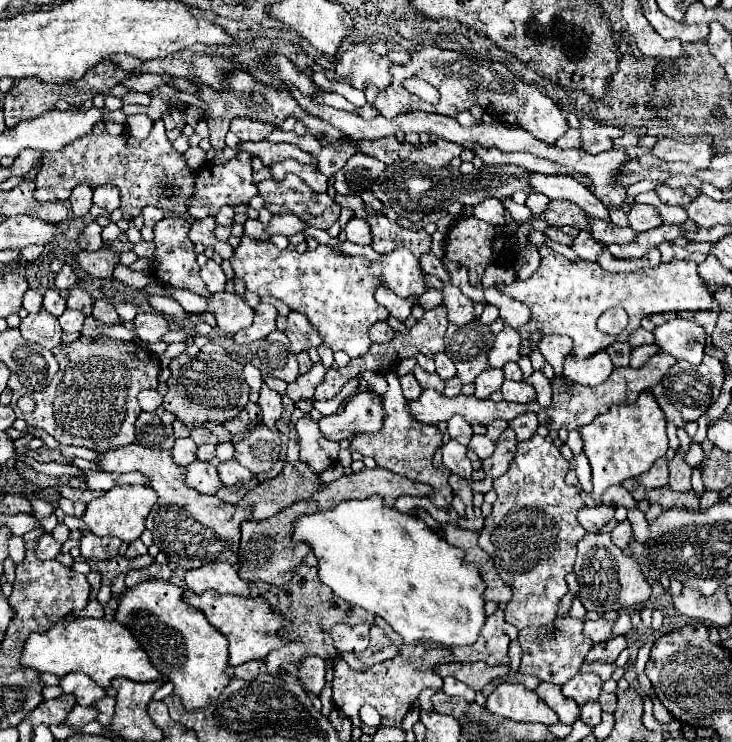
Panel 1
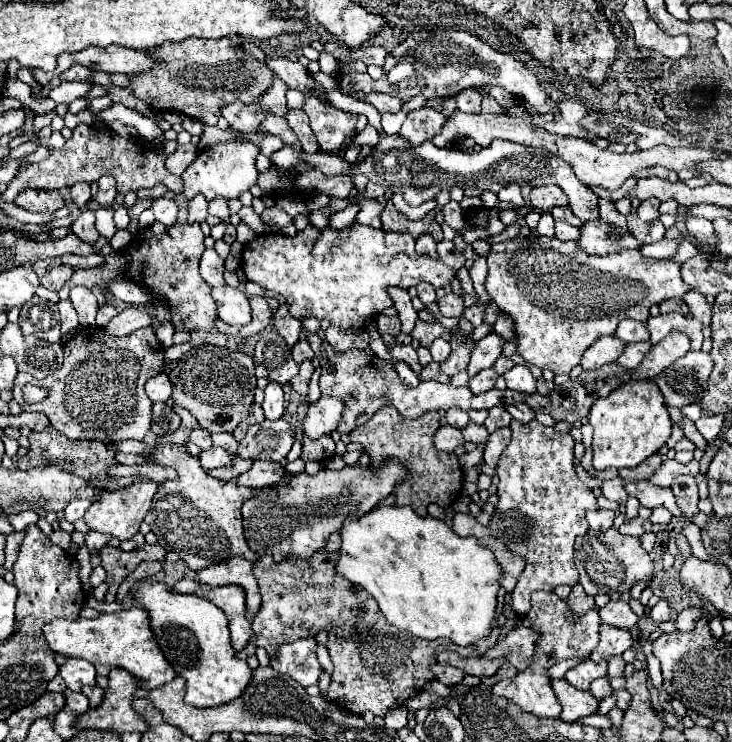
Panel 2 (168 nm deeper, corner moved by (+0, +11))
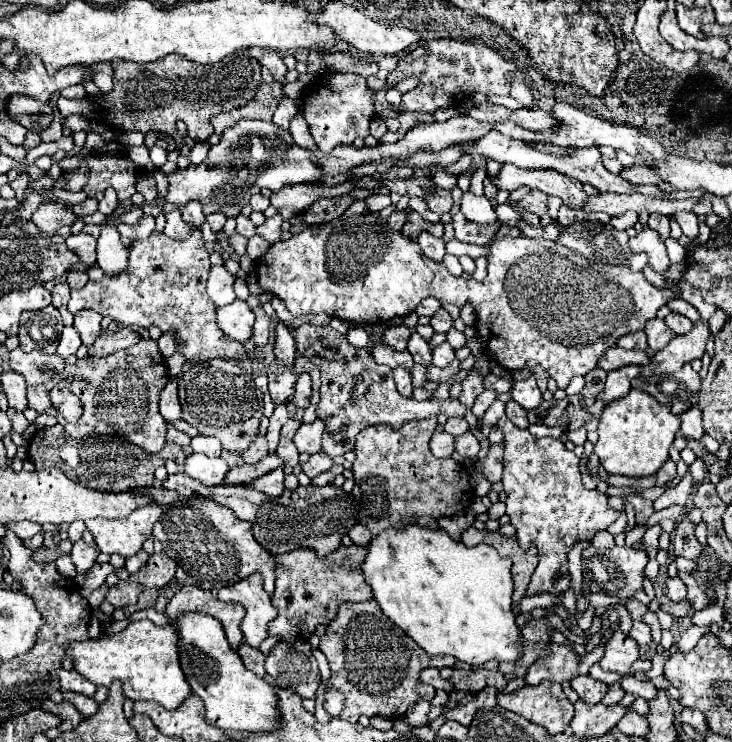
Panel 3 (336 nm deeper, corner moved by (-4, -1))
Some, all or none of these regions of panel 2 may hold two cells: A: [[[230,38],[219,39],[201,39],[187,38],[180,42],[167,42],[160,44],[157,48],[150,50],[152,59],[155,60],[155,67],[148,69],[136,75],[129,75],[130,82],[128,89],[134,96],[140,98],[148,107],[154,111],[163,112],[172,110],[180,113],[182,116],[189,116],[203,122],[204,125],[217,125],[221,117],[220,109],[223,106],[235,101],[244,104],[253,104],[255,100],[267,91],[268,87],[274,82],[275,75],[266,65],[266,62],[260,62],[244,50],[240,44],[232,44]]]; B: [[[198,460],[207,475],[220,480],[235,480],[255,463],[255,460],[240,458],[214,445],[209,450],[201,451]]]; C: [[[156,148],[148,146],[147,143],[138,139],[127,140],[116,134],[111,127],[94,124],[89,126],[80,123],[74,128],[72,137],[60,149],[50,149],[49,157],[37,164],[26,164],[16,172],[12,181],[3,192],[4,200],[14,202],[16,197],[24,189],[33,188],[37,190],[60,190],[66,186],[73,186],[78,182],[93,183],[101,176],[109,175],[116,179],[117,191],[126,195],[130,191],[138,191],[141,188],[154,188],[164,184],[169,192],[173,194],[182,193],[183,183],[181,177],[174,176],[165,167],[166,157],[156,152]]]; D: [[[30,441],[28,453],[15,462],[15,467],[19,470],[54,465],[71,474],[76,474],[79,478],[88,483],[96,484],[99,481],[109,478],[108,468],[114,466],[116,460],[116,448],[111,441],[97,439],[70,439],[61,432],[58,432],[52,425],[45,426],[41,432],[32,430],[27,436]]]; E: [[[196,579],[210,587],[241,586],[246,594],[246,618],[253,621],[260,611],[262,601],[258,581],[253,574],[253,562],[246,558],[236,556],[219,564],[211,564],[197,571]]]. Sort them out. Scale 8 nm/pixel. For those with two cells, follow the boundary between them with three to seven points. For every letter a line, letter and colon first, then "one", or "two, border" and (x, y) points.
A: one
B: two, border (233, 455), (224, 465), (207, 471)
C: one
D: one
E: one

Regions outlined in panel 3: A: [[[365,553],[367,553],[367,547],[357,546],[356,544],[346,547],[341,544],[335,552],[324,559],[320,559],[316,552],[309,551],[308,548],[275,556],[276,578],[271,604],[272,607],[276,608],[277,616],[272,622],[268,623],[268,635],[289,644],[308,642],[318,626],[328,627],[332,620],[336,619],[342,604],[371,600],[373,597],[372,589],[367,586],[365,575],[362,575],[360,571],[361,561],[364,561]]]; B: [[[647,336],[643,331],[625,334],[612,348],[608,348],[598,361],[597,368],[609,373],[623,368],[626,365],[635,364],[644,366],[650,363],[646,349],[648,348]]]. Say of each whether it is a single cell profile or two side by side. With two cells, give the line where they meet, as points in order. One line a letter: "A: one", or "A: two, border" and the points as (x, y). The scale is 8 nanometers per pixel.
A: one
B: two, border (616, 345), (625, 349), (644, 350)

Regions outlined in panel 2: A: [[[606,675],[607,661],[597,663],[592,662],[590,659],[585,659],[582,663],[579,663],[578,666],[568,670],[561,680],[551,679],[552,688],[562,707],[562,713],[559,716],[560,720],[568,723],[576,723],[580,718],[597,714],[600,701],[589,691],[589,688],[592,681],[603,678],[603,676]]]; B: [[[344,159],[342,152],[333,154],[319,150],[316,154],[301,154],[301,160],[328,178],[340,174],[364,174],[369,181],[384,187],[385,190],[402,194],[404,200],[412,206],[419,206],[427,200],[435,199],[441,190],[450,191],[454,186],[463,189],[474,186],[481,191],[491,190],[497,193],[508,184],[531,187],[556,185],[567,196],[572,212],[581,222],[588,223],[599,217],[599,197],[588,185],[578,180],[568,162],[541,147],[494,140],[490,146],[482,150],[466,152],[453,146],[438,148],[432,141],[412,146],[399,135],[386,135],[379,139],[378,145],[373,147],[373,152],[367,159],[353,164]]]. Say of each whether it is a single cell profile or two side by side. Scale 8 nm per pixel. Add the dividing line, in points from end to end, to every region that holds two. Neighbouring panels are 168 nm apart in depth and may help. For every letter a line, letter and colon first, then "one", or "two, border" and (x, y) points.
A: two, border (563, 678), (575, 687), (588, 691)
B: one

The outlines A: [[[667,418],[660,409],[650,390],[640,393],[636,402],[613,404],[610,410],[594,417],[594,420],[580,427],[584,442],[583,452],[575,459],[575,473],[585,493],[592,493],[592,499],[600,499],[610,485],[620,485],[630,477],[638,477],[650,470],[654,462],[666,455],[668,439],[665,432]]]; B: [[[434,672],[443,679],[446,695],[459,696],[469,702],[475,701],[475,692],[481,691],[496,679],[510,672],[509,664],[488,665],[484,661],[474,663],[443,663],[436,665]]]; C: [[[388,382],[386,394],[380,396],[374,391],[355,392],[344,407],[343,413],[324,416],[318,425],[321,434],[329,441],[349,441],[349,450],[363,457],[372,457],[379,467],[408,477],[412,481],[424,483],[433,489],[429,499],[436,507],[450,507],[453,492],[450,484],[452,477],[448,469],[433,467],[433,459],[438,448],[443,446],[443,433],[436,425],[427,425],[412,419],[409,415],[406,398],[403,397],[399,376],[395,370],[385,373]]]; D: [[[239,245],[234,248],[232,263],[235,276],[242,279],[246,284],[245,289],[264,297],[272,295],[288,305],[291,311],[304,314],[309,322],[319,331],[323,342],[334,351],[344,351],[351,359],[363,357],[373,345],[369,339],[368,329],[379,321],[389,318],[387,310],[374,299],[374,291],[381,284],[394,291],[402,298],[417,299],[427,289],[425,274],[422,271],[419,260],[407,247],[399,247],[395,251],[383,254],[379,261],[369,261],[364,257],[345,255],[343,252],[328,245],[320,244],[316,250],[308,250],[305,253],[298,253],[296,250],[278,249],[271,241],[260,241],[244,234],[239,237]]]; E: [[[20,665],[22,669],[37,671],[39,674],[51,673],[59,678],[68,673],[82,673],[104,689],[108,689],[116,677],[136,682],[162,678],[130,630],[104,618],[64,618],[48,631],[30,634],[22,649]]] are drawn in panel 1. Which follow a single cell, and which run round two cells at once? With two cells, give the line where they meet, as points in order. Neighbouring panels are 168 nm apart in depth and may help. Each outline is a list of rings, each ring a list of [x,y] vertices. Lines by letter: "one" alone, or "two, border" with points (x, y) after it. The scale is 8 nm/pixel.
A: two, border (583, 452), (590, 467), (592, 492)
B: two, border (443, 680), (449, 675), (453, 676), (465, 682), (474, 692)
C: two, border (383, 397), (384, 416), (379, 429), (373, 433), (352, 436)
D: one
E: one

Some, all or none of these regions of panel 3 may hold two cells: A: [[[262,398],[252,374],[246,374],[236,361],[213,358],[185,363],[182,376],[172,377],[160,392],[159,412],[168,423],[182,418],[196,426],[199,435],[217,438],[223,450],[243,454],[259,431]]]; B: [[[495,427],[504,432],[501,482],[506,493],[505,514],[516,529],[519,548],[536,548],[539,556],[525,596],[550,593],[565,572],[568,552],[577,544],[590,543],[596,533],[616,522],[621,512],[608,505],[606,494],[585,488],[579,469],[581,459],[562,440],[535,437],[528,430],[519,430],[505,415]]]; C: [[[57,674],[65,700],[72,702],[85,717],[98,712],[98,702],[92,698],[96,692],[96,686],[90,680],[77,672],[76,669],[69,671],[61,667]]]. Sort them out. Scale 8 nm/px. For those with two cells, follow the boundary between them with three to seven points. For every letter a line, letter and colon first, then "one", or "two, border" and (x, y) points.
A: two, border (176, 378), (176, 393), (180, 404), (181, 417)
B: one
C: two, border (64, 693), (71, 691), (91, 697)

